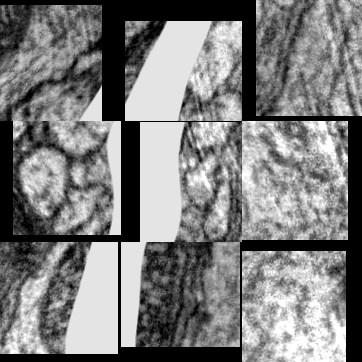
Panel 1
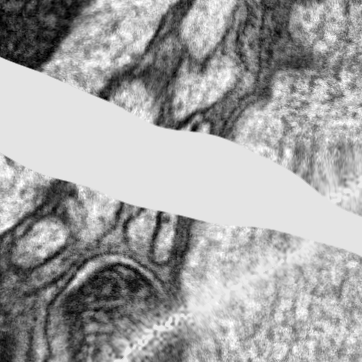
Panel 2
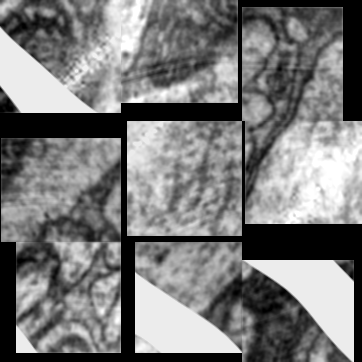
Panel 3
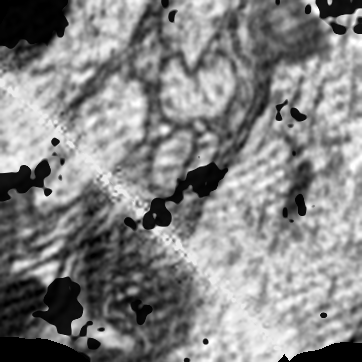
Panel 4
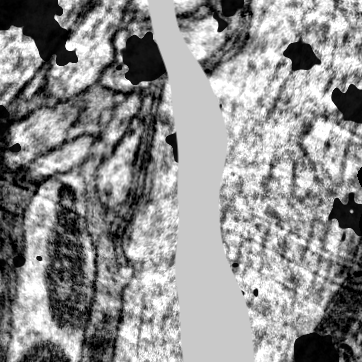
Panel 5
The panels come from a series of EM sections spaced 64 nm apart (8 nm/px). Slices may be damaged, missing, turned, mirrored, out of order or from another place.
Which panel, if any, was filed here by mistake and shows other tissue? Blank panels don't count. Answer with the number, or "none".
none

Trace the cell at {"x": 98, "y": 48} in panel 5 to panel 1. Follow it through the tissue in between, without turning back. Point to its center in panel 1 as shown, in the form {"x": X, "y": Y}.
{"x": 44, "y": 120}

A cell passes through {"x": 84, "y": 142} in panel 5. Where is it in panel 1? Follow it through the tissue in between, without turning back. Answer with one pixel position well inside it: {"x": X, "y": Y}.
{"x": 82, "y": 201}

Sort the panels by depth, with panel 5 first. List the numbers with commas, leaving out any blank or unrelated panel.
5, 1, 3, 2, 4

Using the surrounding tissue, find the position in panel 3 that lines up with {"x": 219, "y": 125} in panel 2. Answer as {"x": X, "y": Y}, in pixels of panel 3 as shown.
{"x": 262, "y": 147}

